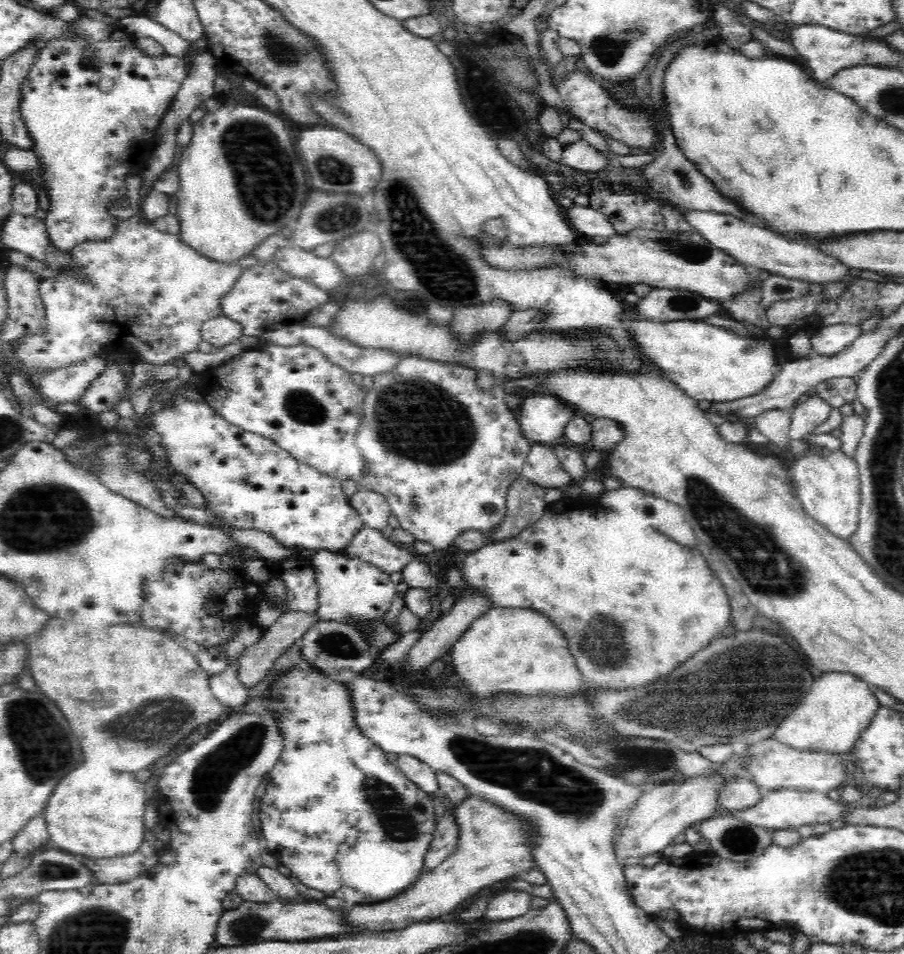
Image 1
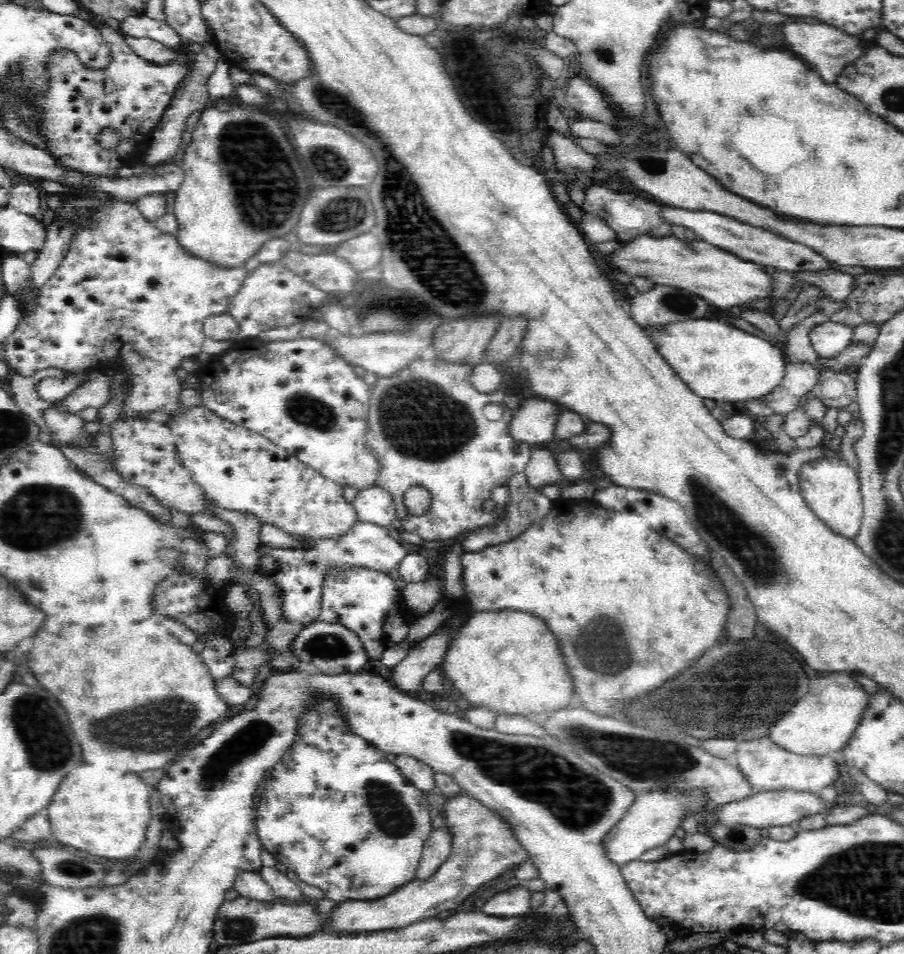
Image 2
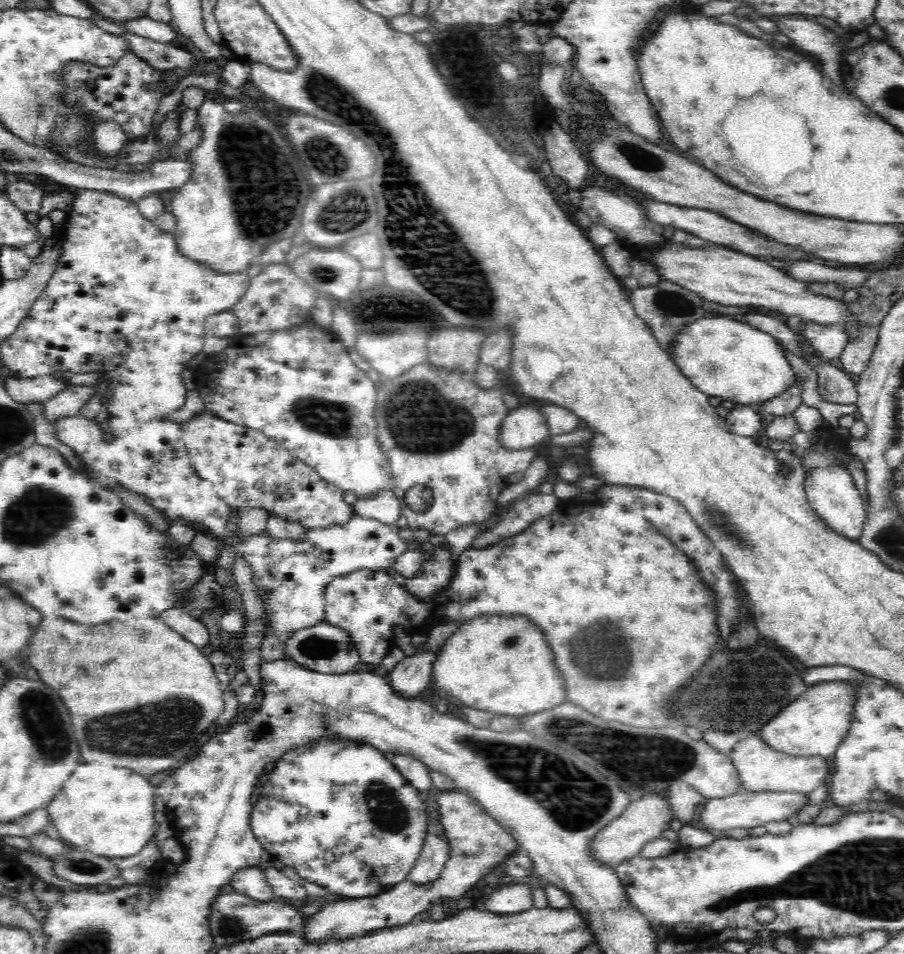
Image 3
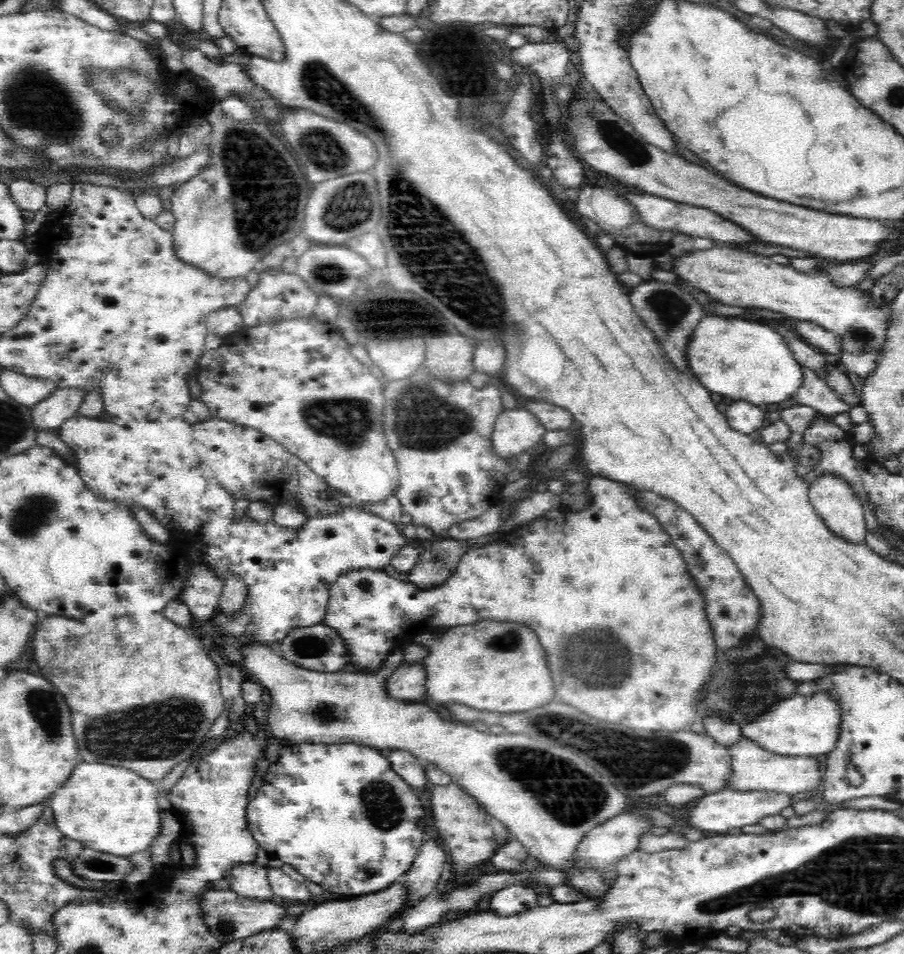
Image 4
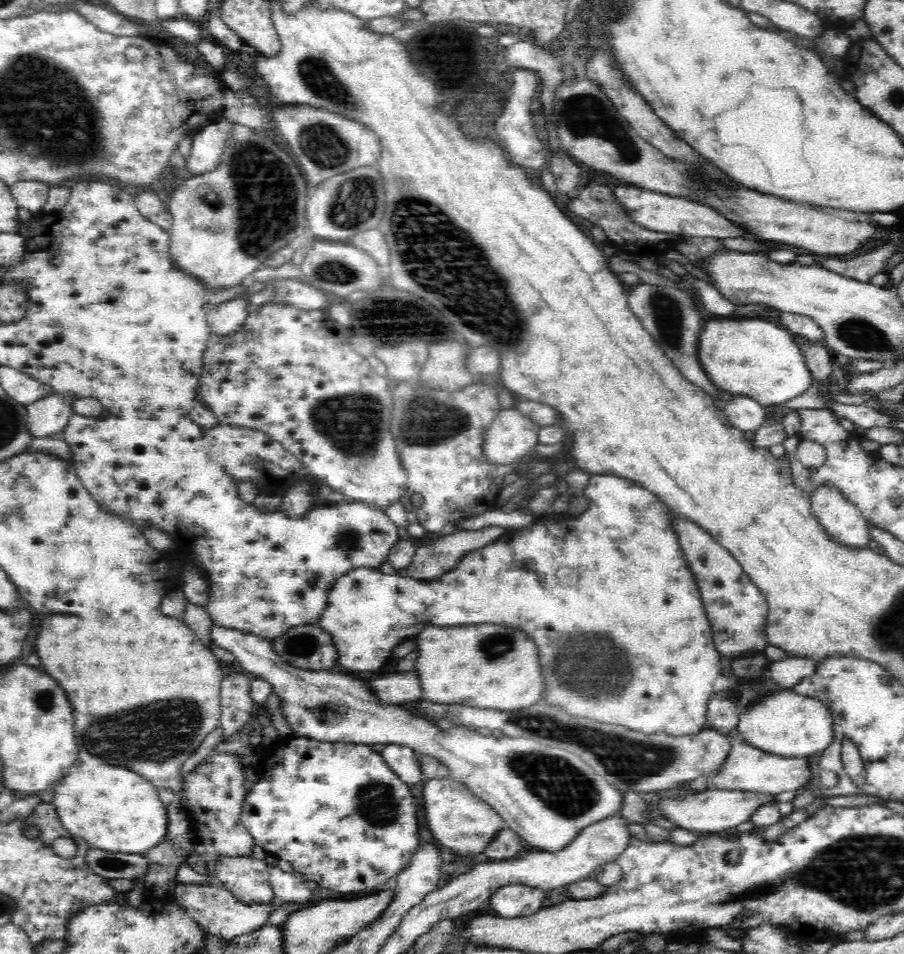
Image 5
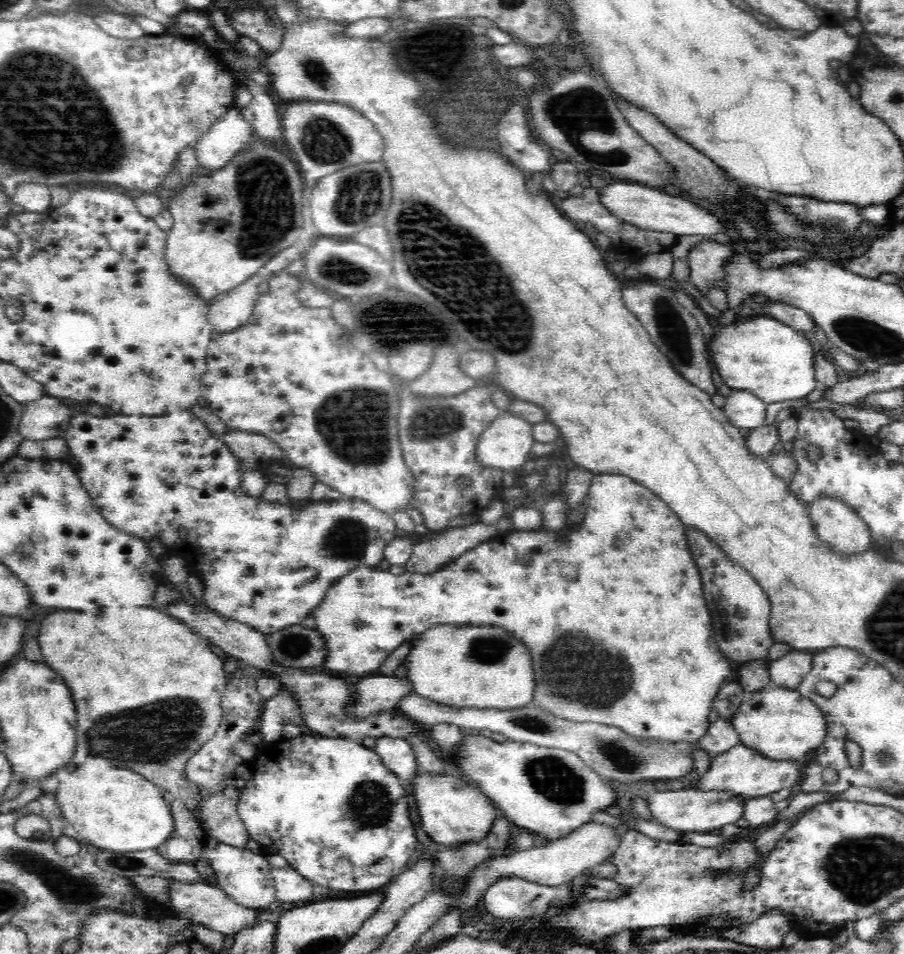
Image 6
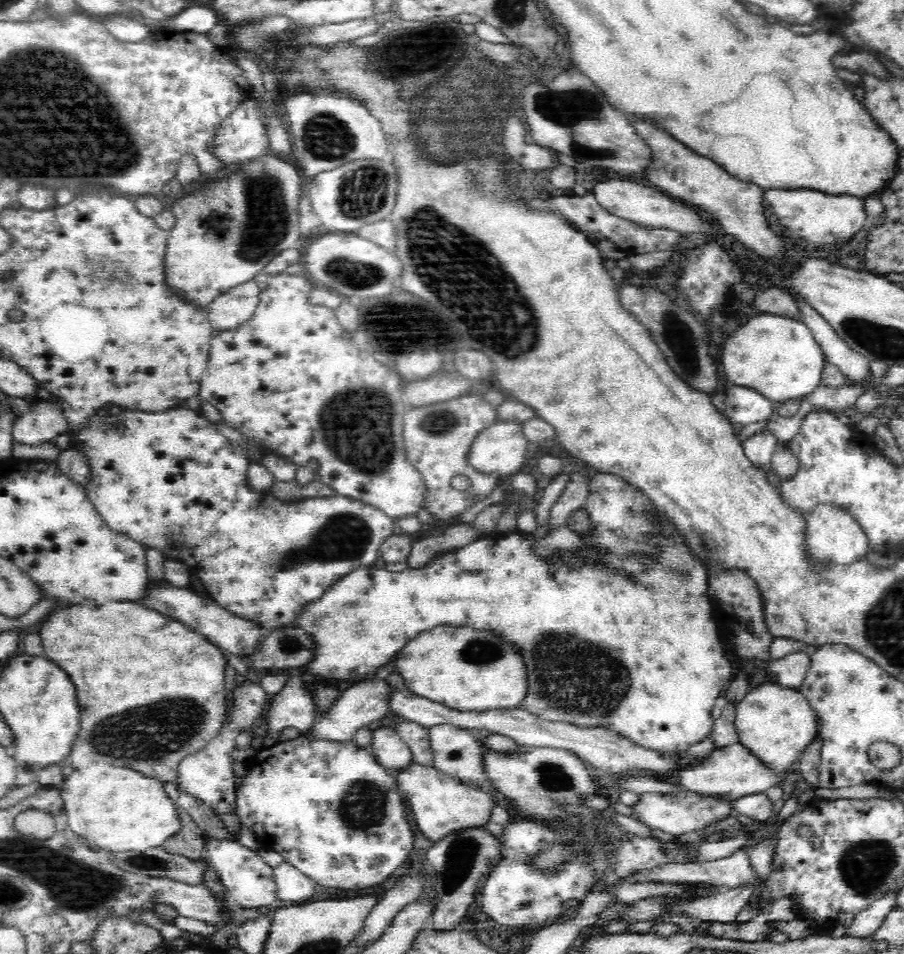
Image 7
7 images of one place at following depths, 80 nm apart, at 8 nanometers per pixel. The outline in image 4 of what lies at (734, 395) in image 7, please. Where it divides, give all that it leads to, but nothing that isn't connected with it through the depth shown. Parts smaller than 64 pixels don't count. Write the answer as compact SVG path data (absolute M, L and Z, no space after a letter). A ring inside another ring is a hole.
M746 400L733 401L728 405L725 415L731 430L748 435L762 429L766 417L762 408Z

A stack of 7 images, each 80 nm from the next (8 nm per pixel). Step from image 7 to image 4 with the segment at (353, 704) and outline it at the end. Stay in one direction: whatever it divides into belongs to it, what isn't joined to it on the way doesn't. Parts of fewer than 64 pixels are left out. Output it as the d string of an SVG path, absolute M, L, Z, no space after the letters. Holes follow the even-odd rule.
M402 662L386 681L390 699L417 701L425 698L426 671L423 663L409 665Z

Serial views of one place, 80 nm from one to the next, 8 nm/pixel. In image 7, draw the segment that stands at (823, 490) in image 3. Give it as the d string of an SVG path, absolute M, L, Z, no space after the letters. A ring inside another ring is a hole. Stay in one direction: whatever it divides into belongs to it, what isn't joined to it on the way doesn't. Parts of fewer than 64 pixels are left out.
M834 502L819 503L806 515L806 545L815 562L854 563L870 551L865 530L845 507Z

